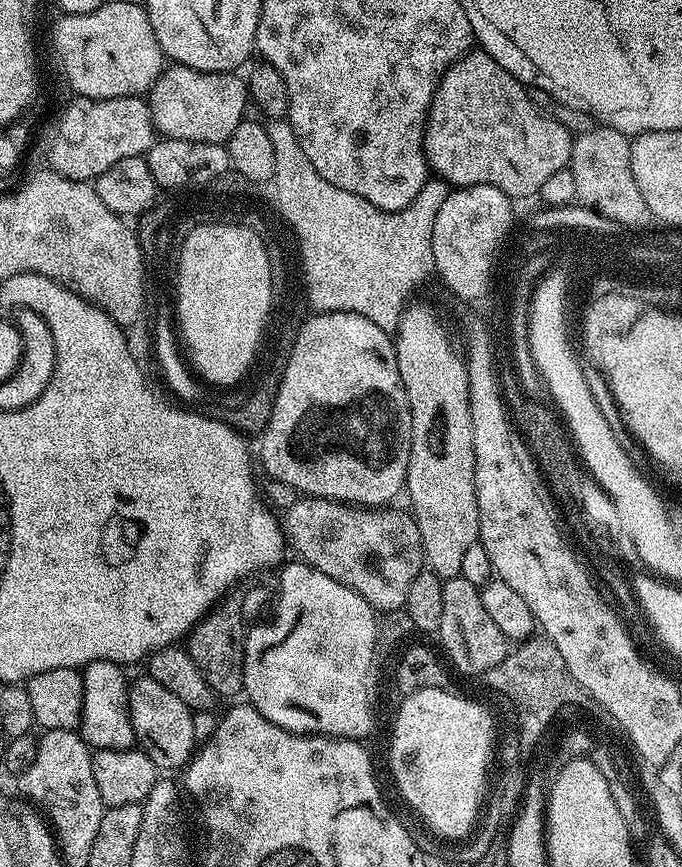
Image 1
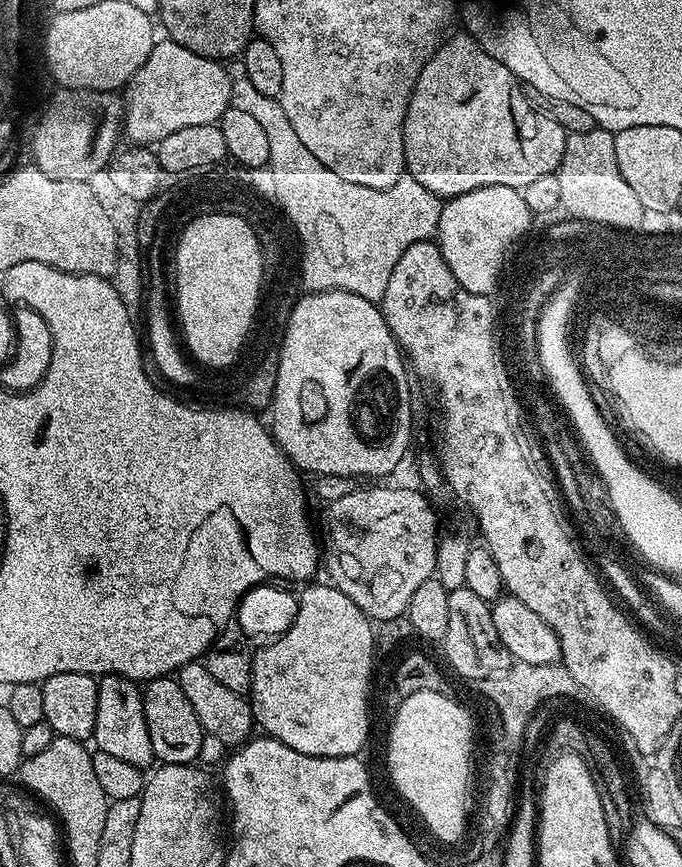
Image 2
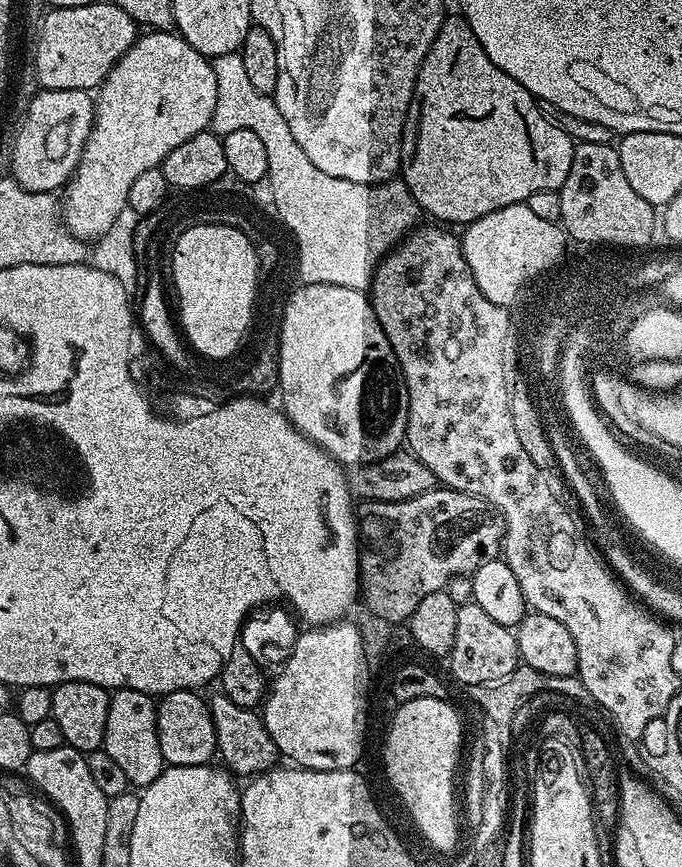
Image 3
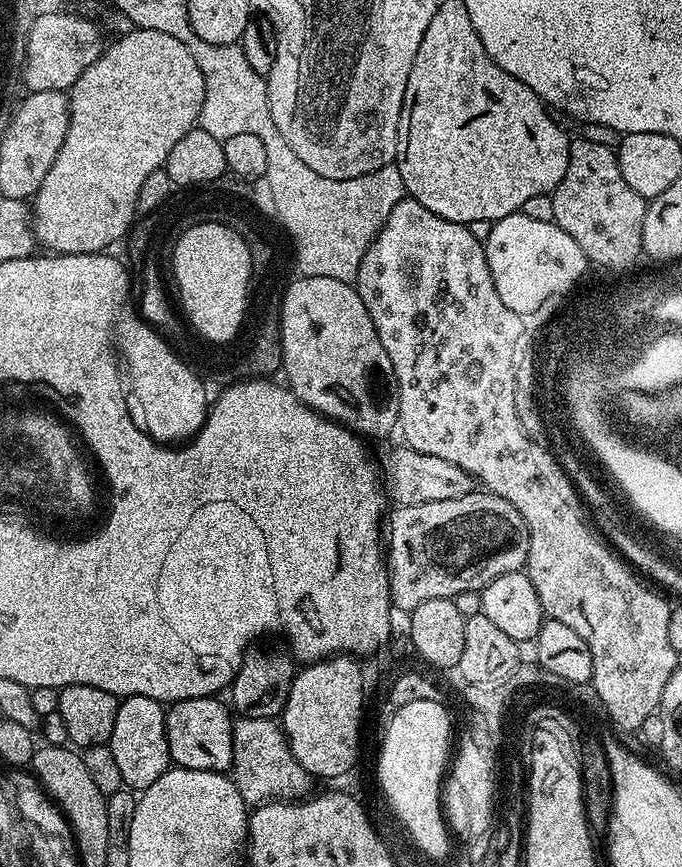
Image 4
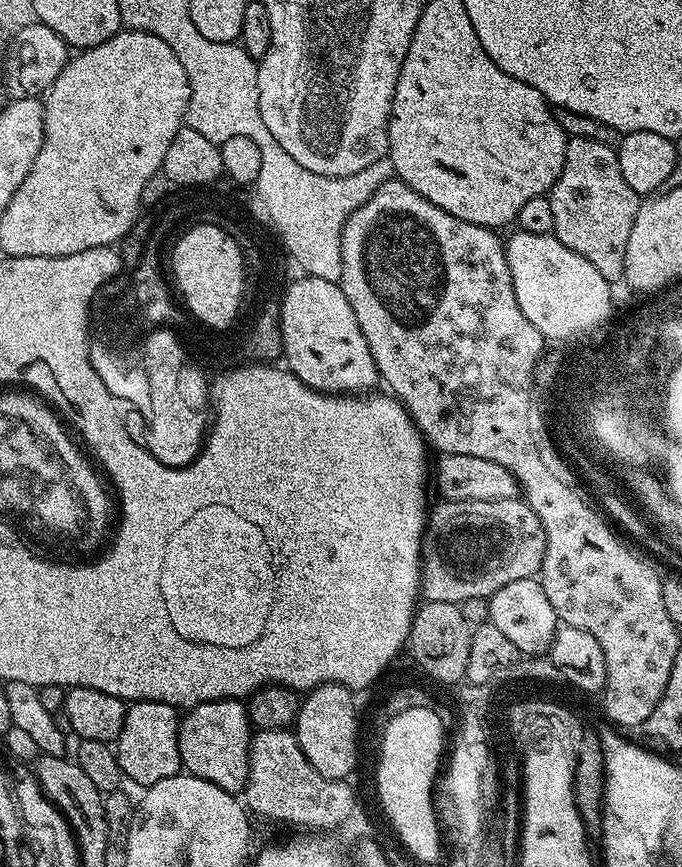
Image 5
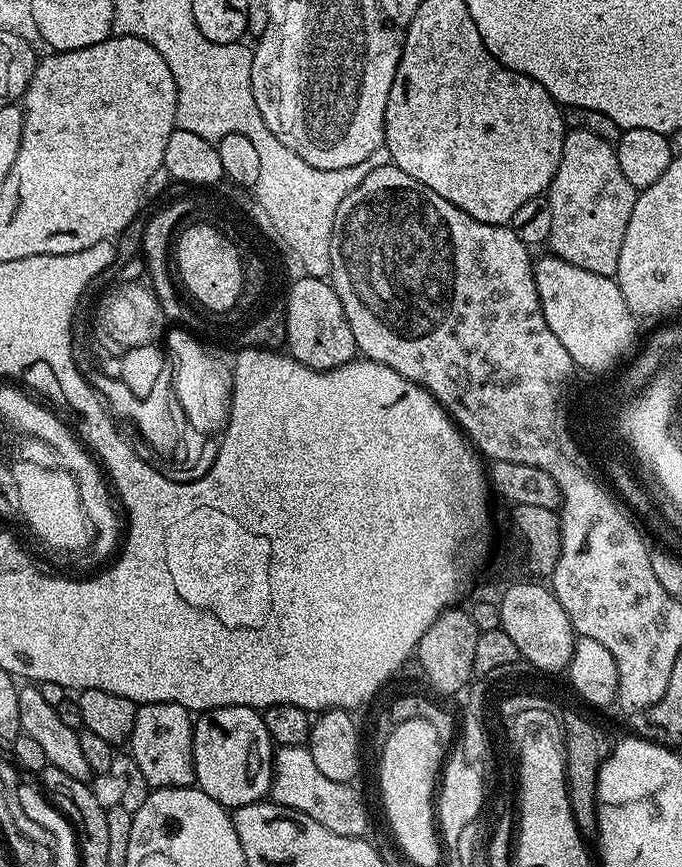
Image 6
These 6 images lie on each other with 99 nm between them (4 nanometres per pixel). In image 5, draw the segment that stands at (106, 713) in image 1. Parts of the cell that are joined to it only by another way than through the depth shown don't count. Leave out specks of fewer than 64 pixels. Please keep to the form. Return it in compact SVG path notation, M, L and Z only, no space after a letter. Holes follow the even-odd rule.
M138 700L129 707L124 725L120 731L120 737L114 742L118 766L125 777L128 776L139 786L147 786L162 782L162 778L170 778L181 771L180 751L178 750L178 730L182 720L177 709L168 704L154 702L153 700Z

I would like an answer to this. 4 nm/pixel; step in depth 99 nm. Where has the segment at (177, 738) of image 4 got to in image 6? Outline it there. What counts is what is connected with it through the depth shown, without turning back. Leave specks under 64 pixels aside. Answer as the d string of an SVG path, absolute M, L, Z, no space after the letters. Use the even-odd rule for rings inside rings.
M215 708L199 713L192 726L192 753L198 787L220 804L239 806L254 803L265 793L271 793L274 745L270 734L264 731L264 717L258 714L257 709Z

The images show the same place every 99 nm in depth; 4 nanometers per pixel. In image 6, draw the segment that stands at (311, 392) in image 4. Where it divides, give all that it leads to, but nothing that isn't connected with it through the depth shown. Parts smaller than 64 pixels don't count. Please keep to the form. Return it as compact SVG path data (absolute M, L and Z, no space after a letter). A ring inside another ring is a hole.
M312 280L296 285L292 293L290 321L291 335L287 338L286 348L298 362L325 372L357 359L354 334L350 334L350 322L346 322L335 288L326 288Z

